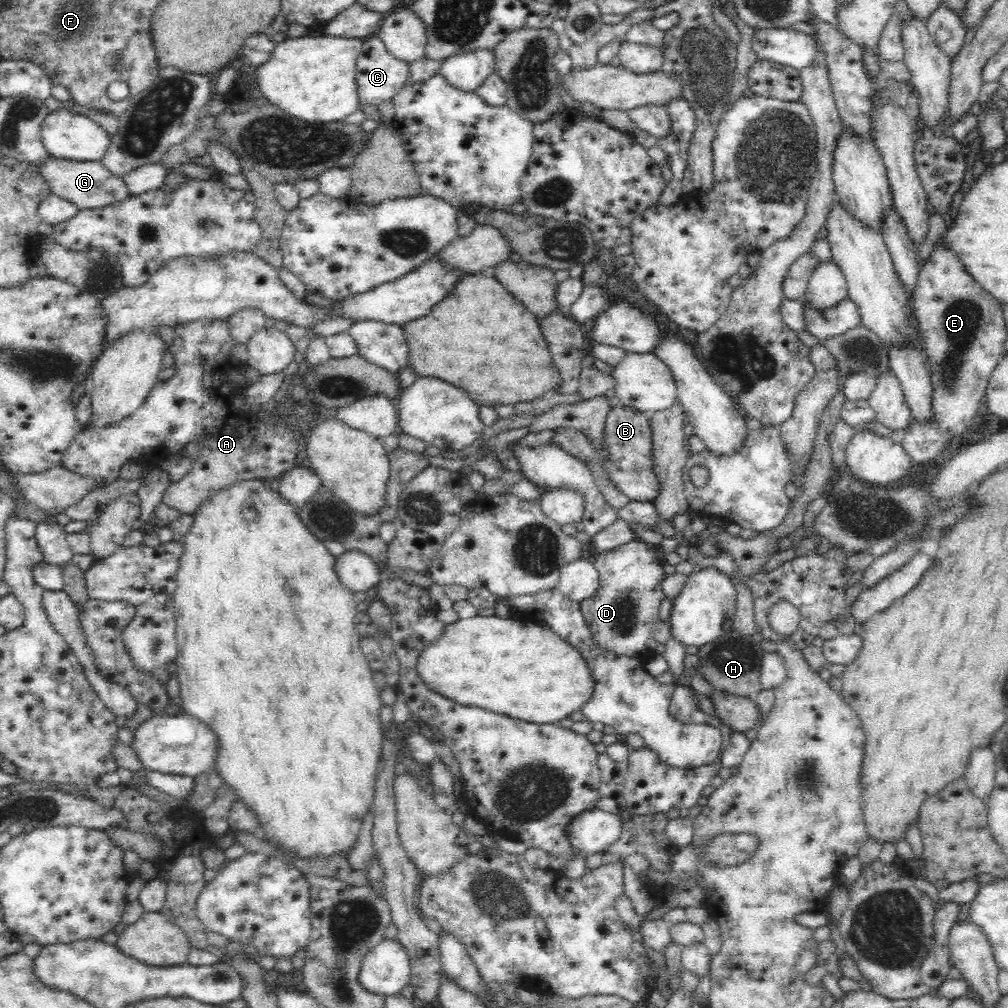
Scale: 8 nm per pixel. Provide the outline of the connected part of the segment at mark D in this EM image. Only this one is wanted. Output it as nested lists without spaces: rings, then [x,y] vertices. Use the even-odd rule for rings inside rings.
[[[637,539],[610,552],[593,555],[599,584],[594,596],[582,600],[579,607],[592,641],[600,651],[643,662],[655,654],[658,643],[653,632],[656,624],[663,621],[659,606],[664,596],[662,580],[667,576],[661,568],[662,560],[662,555],[652,550],[650,544]]]

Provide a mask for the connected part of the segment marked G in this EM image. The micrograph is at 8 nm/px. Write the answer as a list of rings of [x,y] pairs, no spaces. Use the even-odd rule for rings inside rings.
[[[50,156],[48,160],[40,162],[37,167],[50,193],[74,203],[79,209],[106,206],[117,200],[124,200],[130,195],[123,178],[114,176],[100,161],[80,162]]]

